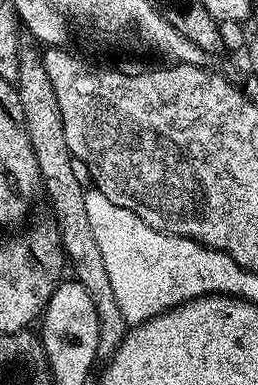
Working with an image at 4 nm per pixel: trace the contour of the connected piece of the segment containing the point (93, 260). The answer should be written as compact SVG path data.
M26 43L22 46L16 88L20 95L20 107L24 107L24 123L28 127L28 139L32 139L32 151L40 167L44 195L50 199L54 211L52 221L60 235L65 260L69 268L70 265L74 268L73 280L79 281L84 291L88 291L96 307L100 327L98 356L109 359L114 356L120 343L126 338L128 326L124 315L120 315L116 295L112 295L112 283L108 279L108 271L104 271L104 259L100 256L96 235L92 235L92 227L88 224L88 214L84 207L87 186L81 185L72 175L71 162L74 154L70 152L68 139L64 139L64 119L60 115L60 103L56 99L56 91L52 91L52 79L48 79L48 71L44 71L42 66L42 53L37 44Z

